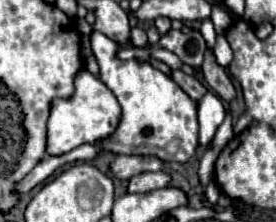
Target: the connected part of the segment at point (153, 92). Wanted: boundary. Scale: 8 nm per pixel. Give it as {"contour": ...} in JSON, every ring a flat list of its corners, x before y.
{"contour":[[92,31,92,33,88,35,88,39,90,39,92,53,96,55,98,65,100,65,100,81,116,95,118,103,122,105,122,119,120,119,120,125,118,125,118,129,116,129,108,139,104,139,104,141,100,141,100,143,96,143,96,145,82,145,82,147,78,147,78,149,74,149,74,151,70,151,70,153,66,153,66,155,42,159,42,161,22,179,22,183,16,185,16,191,18,191,20,195,28,193,32,187,36,187,38,183,42,183,42,181,44,181,46,177,50,177,58,167,62,167,62,165,66,165,66,163,72,163,72,161,88,161,88,159,94,159,102,149,104,149,104,151,112,151,112,153,126,153,126,155,156,155,156,157,162,159,162,161,180,161,180,163,188,161,188,159,196,153,196,149,198,149,198,101,192,101,192,99,172,81,172,77,168,77,166,73,154,69,150,63,146,63,146,61,138,63,136,59,130,59,130,61,120,61,120,59,116,59,118,45,116,45,112,39,108,39,104,33]]}

